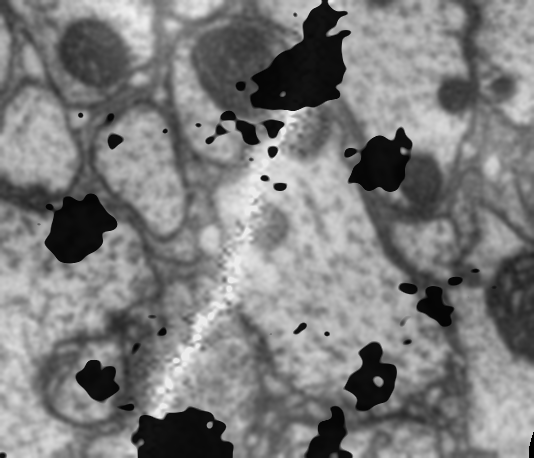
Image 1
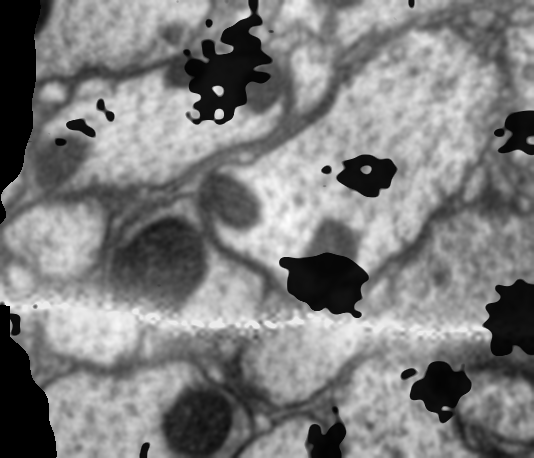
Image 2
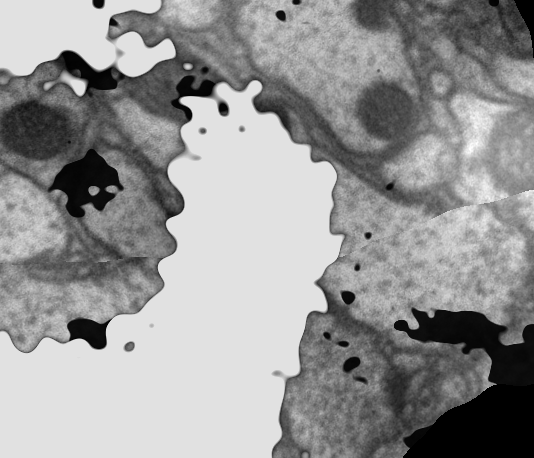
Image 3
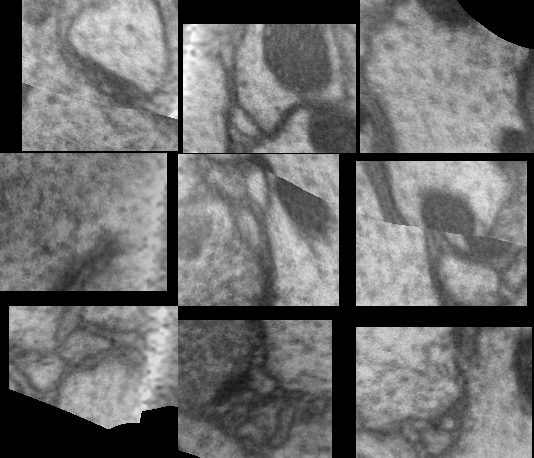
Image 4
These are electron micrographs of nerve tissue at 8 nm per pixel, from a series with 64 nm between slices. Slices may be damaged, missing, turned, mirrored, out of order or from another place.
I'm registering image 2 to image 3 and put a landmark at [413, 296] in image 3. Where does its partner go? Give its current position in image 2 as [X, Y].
[418, 160]

